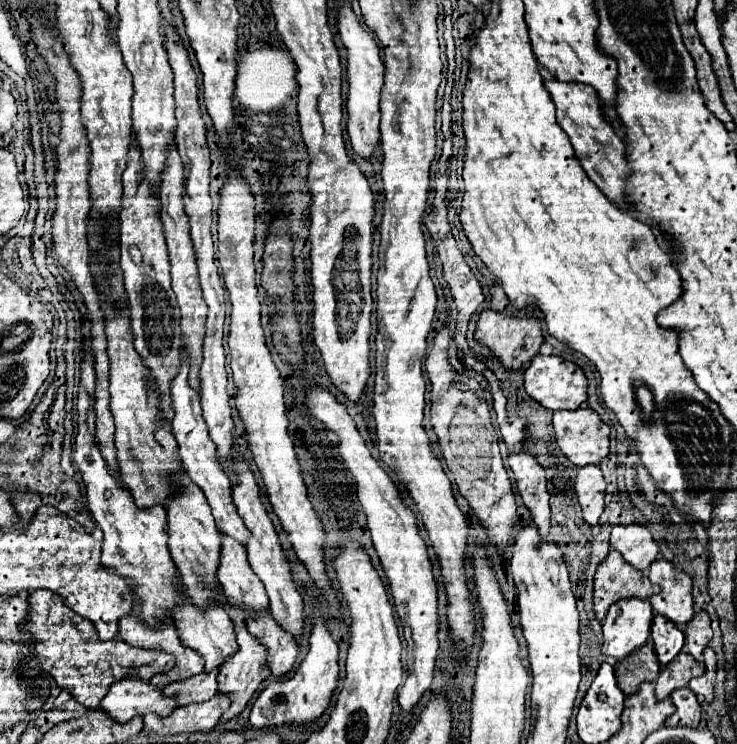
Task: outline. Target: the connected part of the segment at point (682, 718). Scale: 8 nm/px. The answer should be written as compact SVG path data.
M680 688L672 692L672 700L676 706L676 712L666 720L666 726L698 726L702 708L698 704L696 694L688 688Z

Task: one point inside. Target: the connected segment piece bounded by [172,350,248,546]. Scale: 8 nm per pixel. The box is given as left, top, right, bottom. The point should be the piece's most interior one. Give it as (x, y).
(198, 454)

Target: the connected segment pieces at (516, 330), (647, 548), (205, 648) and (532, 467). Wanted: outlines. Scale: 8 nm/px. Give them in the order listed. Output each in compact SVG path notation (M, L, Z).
M484 310L480 314L476 340L486 348L490 348L490 352L500 360L500 364L506 370L520 370L526 362L530 362L538 354L540 344L544 342L540 332L540 322L536 318L510 318L494 310Z
M640 524L614 526L610 546L616 548L624 560L638 570L646 570L658 554L658 544L654 542L652 534Z
M184 596L184 604L174 610L174 620L176 620L176 628L180 634L182 646L196 650L206 662L206 670L220 668L222 662L228 662L228 658L232 654L236 654L238 642L236 642L234 630L232 630L232 620L228 618L228 614L222 606L212 604L208 610L202 612L192 604L192 600L188 596Z
M524 450L520 454L508 456L508 464L516 478L518 494L524 500L524 506L530 510L536 528L540 530L540 536L548 540L548 528L550 528L550 494L546 488L546 472L536 462L534 456L526 454Z

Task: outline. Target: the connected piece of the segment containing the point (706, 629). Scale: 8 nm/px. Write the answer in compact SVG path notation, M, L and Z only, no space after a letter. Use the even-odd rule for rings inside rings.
M698 612L692 616L692 620L684 628L686 636L686 650L692 654L696 660L702 660L702 652L706 644L712 640L712 628L710 628L710 618L706 612Z

